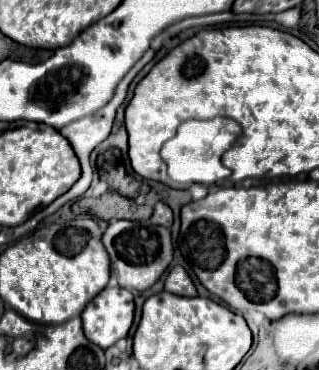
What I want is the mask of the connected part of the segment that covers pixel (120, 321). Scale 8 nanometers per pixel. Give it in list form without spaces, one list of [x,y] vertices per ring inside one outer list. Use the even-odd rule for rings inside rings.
[[[105,287],[81,313],[83,333],[101,349],[125,339],[133,325],[133,295],[123,287]]]

